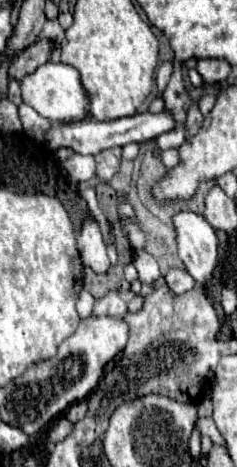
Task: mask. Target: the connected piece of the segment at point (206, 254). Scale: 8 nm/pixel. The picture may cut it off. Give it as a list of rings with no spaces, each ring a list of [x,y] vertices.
[[[178,211],[172,217],[172,223],[178,241],[178,257],[186,271],[204,285],[216,267],[216,231],[200,213],[194,211]]]

